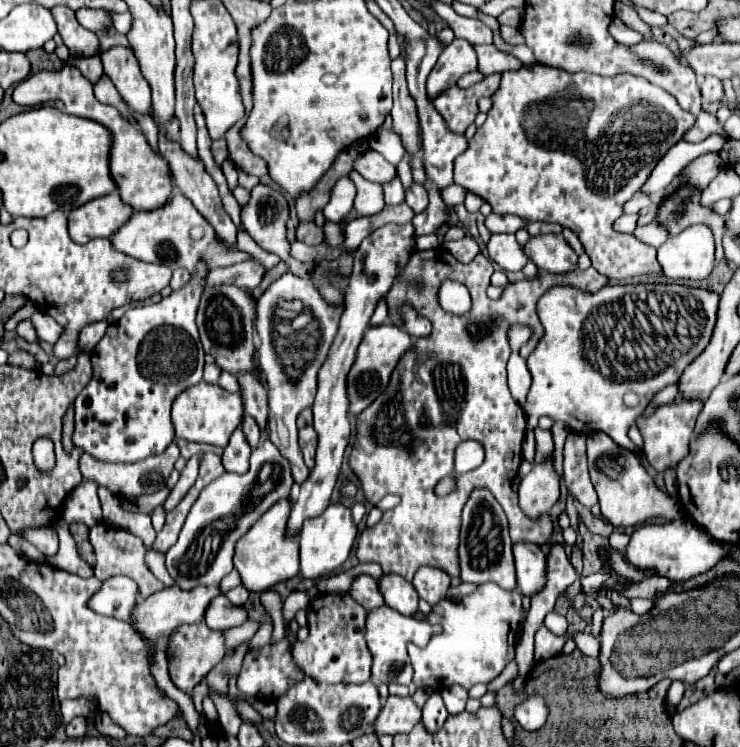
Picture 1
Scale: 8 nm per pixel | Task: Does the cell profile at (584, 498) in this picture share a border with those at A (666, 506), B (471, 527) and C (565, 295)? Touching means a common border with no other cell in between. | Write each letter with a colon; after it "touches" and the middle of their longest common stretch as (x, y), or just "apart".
A: touches (588, 471)
B: apart
C: touches (578, 432)

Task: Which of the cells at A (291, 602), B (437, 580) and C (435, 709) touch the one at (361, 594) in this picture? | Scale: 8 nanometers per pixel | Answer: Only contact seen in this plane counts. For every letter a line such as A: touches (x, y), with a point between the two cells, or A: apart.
A: apart
B: apart
C: apart

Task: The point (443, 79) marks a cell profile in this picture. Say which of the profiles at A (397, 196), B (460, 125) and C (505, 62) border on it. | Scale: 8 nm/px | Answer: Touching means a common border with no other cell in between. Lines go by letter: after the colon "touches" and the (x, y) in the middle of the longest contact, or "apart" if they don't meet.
A: apart
B: touches (445, 90)
C: touches (476, 54)

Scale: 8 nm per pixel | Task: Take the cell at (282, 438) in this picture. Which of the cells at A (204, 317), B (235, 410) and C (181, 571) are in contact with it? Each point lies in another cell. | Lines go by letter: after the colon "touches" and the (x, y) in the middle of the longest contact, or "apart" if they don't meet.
A: touches (256, 338)
B: apart
C: touches (289, 464)

